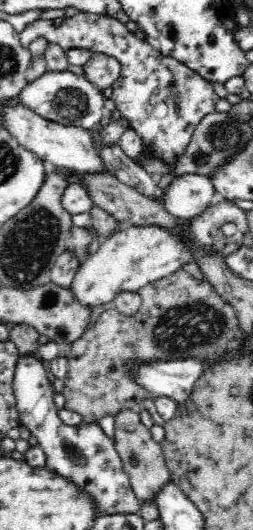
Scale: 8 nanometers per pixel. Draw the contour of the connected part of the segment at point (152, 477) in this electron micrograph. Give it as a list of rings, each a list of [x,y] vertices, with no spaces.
[[[119,410],[115,415],[115,429],[112,441],[115,450],[122,460],[122,467],[128,476],[130,485],[136,497],[152,503],[154,494],[167,481],[169,481],[169,469],[160,447],[160,443],[153,439],[151,432],[140,418],[140,414],[133,410]]]

